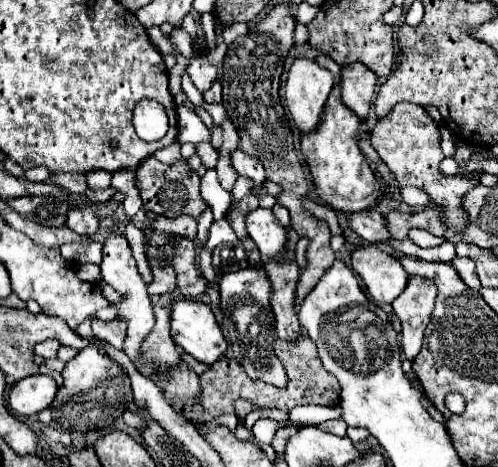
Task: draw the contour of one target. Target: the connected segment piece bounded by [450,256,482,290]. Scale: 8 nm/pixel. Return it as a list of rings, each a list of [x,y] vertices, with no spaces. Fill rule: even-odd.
[[[456,256],[452,262],[450,262],[454,268],[456,268],[456,272],[460,274],[460,278],[470,286],[470,288],[474,288],[474,290],[478,290],[482,284],[480,284],[480,280],[478,280],[478,276],[476,276],[476,266],[472,264],[472,260],[468,260],[468,258],[460,258],[460,256]]]

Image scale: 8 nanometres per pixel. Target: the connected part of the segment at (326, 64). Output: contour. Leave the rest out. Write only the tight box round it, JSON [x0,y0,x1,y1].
[316,54,342,80]

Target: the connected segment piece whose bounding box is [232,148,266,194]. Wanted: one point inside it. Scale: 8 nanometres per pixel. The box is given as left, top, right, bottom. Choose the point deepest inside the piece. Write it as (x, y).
(247, 165)

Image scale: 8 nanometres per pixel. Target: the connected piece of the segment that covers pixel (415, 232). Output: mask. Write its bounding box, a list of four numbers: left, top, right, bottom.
[409,229,445,248]

